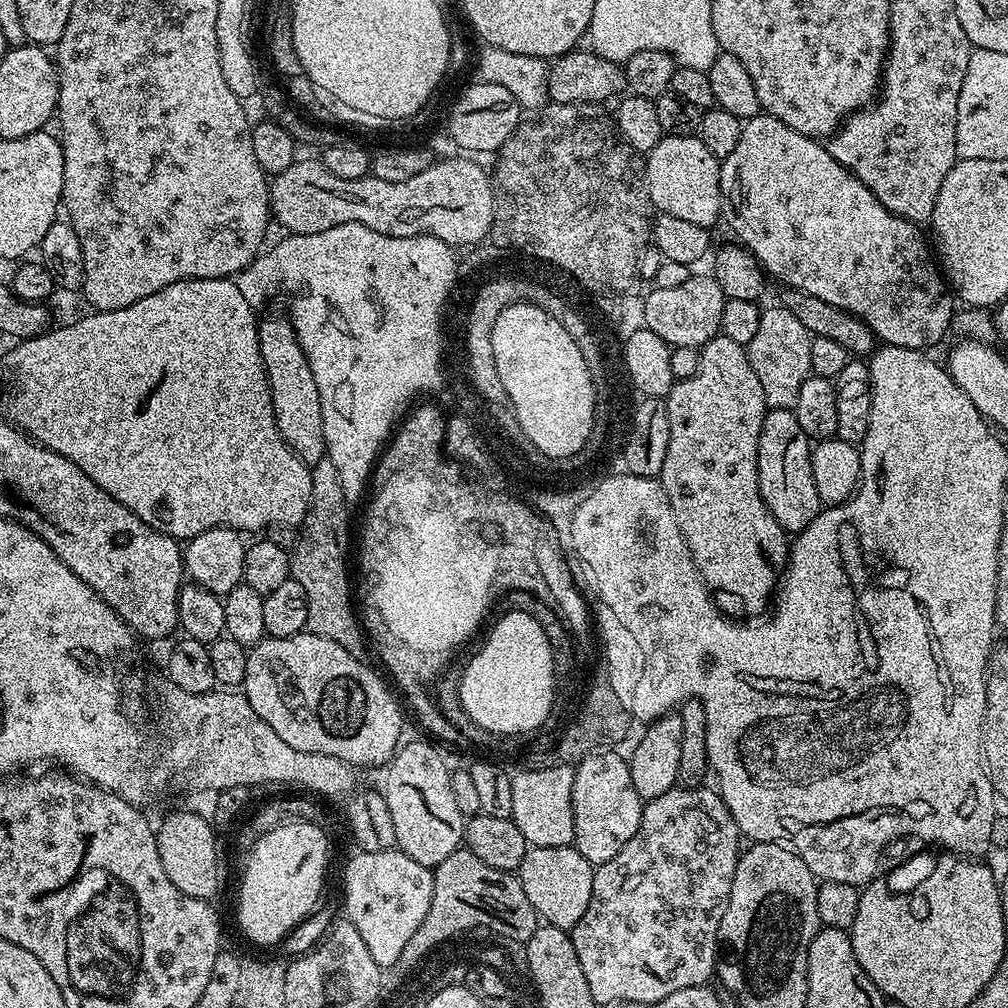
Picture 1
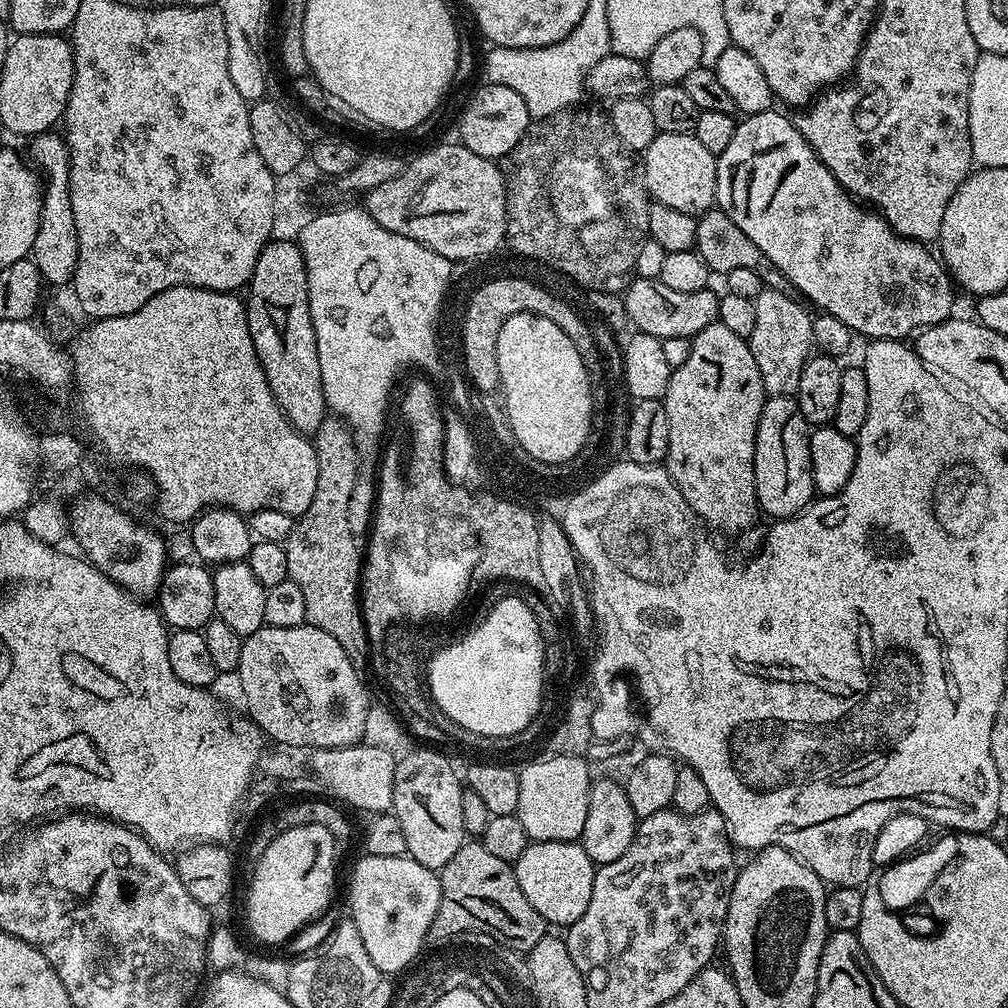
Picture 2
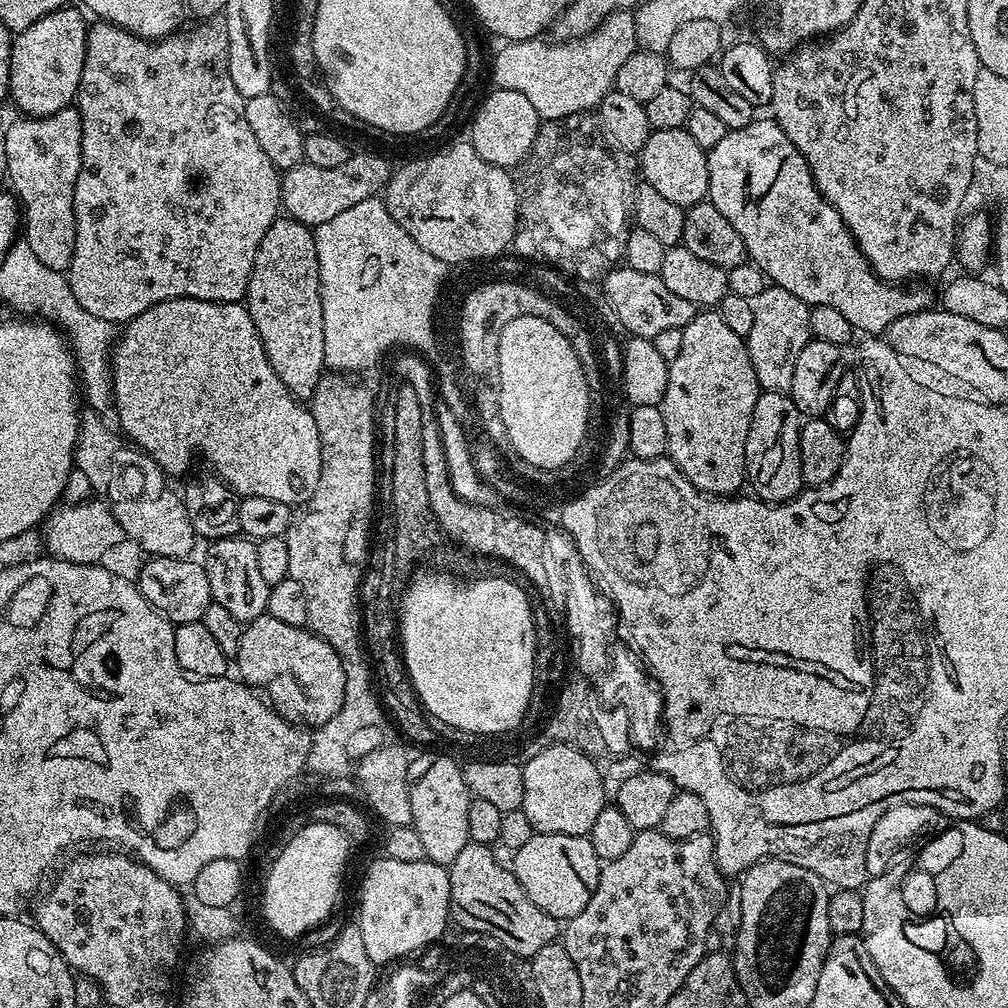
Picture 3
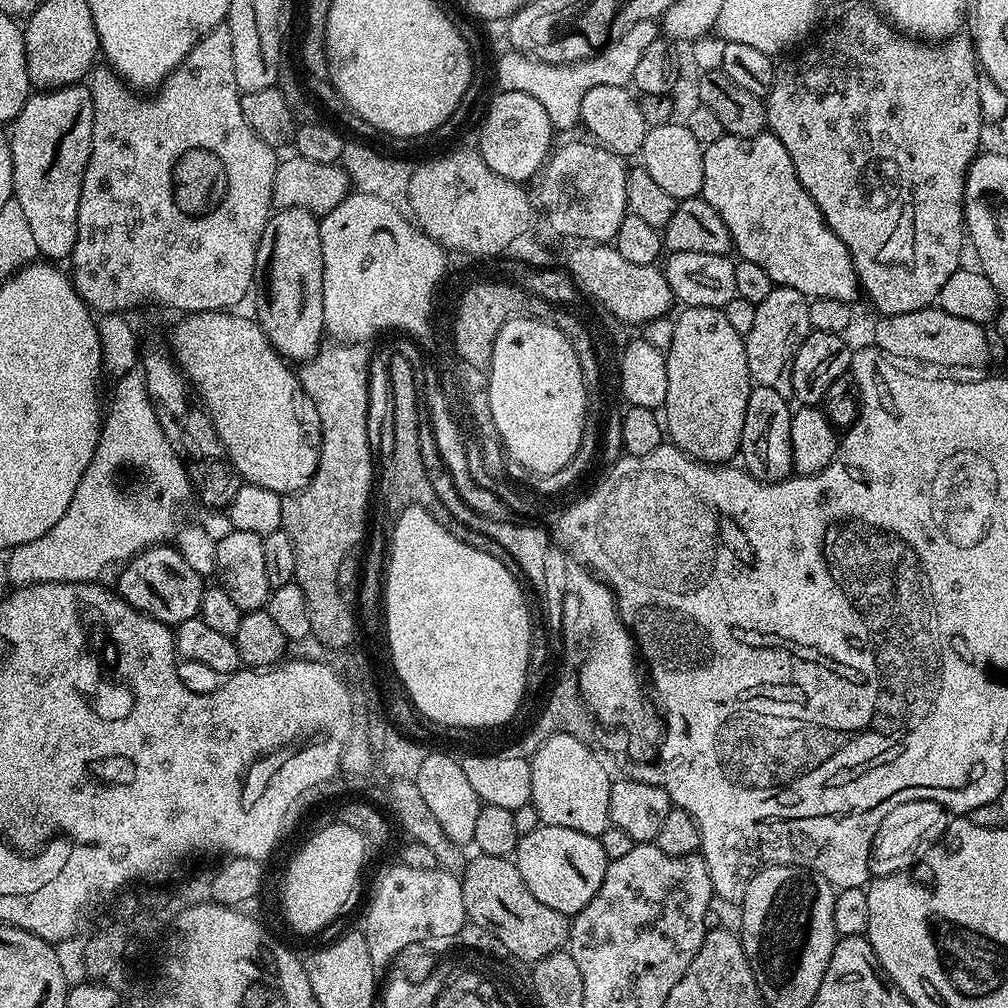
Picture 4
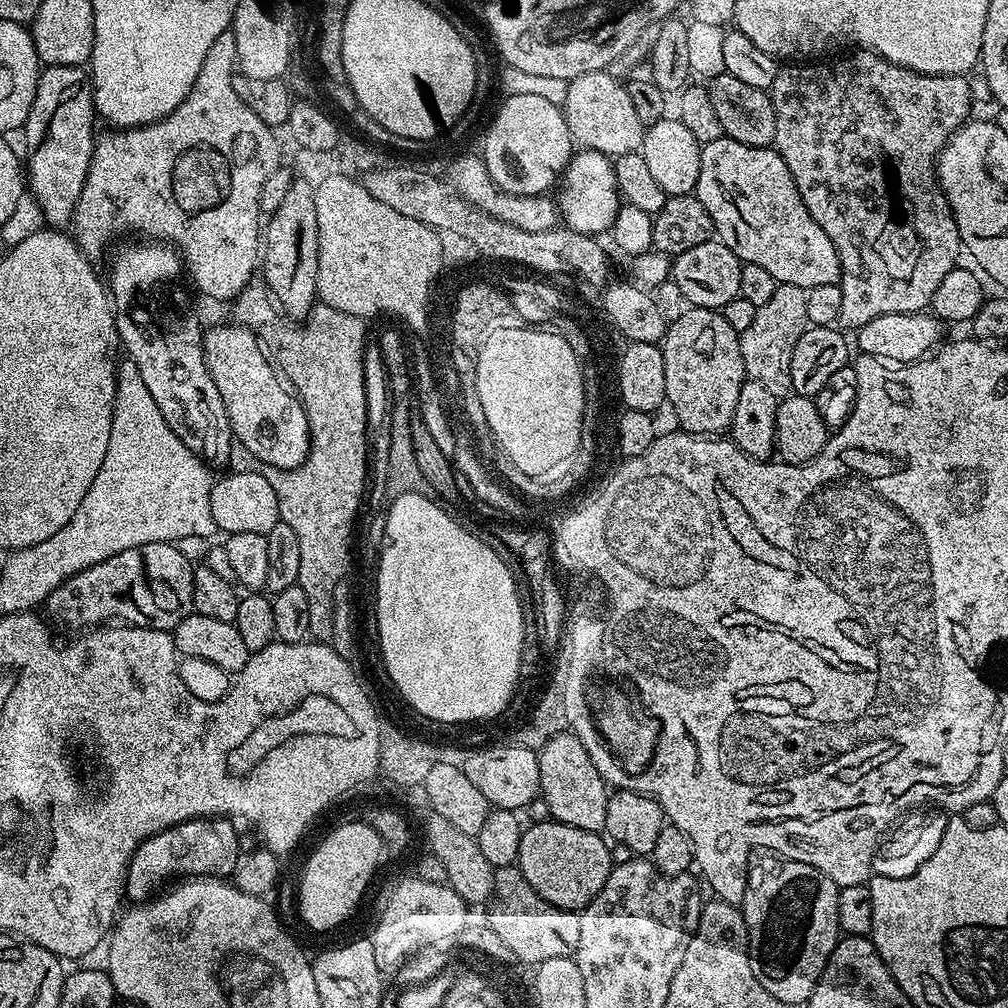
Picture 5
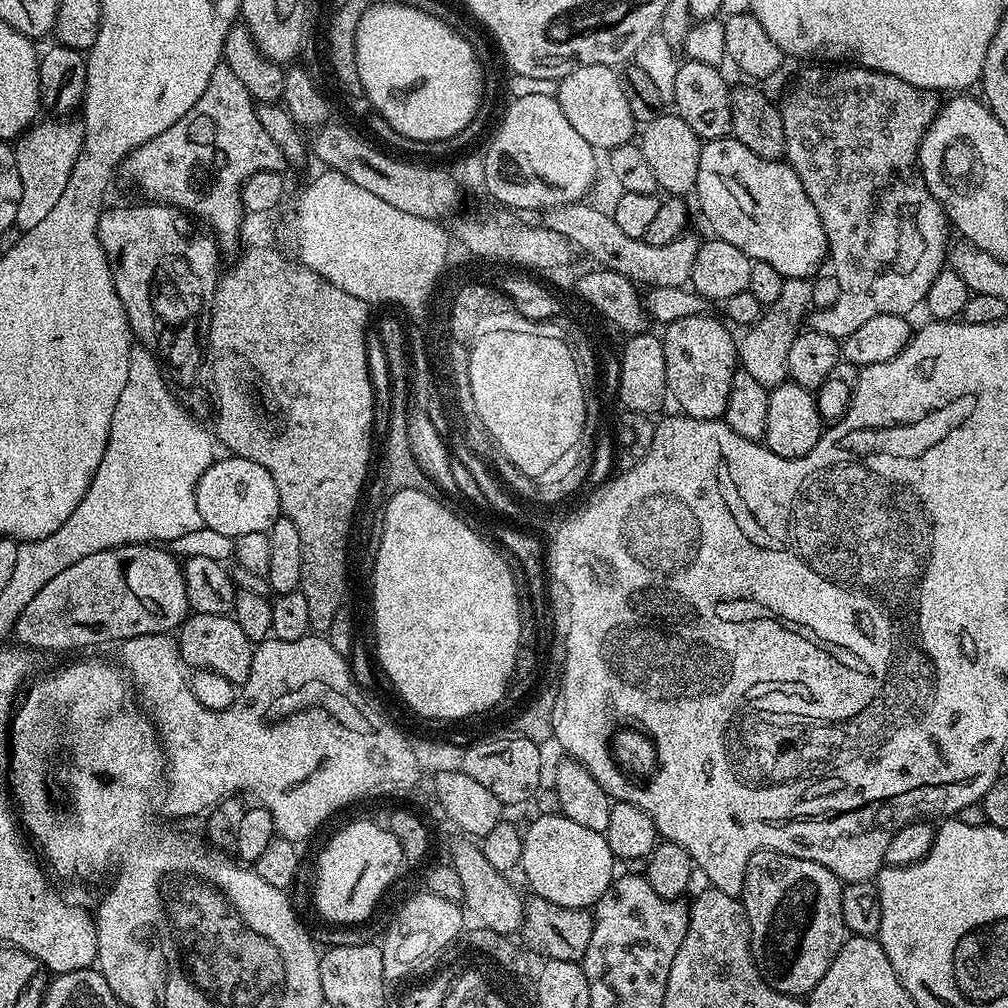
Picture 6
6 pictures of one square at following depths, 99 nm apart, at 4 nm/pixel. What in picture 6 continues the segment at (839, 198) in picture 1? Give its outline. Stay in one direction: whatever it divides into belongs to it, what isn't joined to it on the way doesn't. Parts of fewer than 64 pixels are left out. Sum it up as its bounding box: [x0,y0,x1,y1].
[695,138,828,280]

